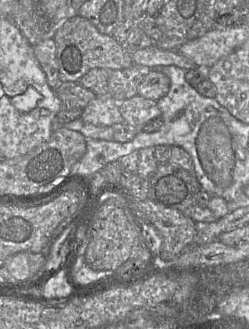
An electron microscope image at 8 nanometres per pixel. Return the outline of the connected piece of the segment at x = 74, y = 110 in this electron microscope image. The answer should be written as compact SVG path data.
M62 82L55 90L61 101L57 115L58 124L71 122L81 118L85 107L96 97L91 90L83 87L79 82Z

